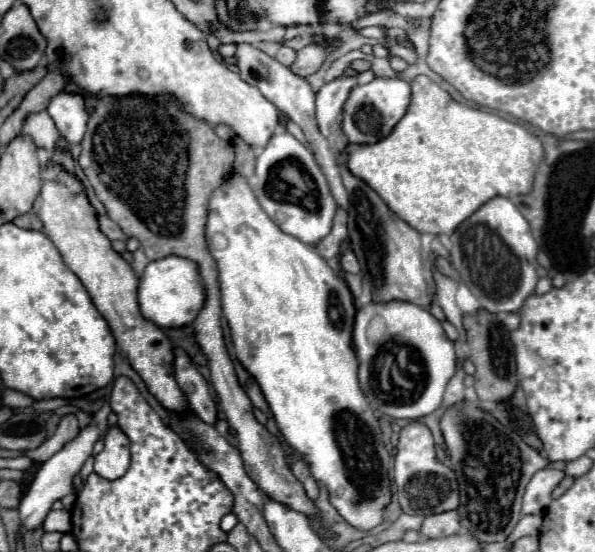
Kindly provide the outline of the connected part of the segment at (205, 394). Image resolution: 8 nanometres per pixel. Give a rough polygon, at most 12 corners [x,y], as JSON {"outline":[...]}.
{"outline":[[175,349],[175,379],[189,409],[205,423],[217,419],[207,381],[183,349]]}

